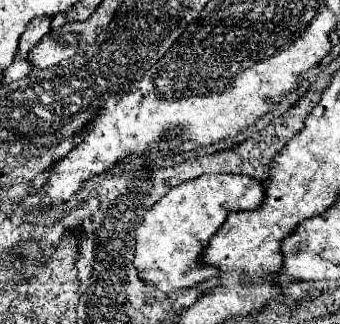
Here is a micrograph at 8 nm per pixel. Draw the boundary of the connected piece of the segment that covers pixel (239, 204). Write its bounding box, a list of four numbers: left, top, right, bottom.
[134,175,264,293]

